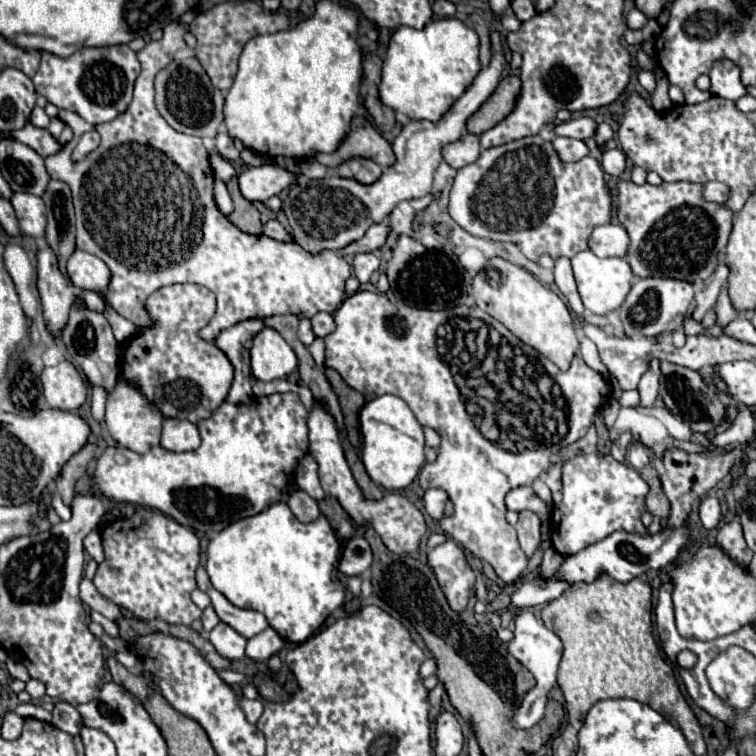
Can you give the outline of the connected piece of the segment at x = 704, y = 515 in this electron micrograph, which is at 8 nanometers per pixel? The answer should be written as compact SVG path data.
M705 497L699 505L699 519L703 523L705 529L713 529L717 527L719 523L719 517L721 517L721 507L719 507L719 501L717 497Z

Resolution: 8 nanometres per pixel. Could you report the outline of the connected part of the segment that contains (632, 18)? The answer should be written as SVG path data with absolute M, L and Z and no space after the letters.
M631 9L631 11L627 13L627 27L629 27L629 29L641 29L645 23L647 23L647 17L645 17L641 11Z

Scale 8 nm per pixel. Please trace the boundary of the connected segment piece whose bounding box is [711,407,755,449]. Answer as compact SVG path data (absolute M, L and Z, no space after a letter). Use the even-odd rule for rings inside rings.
M739 407L739 415L733 421L733 425L727 431L717 433L711 445L715 449L727 449L731 443L749 443L753 439L753 433L755 433L753 413L747 407Z

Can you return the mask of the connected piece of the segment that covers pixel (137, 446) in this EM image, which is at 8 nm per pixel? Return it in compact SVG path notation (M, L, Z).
M117 381L115 389L107 395L105 423L107 423L109 435L111 435L121 447L131 449L131 451L135 451L135 453L147 453L151 447L159 445L163 415L161 415L161 411L157 411L157 407L153 407L153 403L149 403L149 401L141 395L141 391L137 391L135 387L127 385L125 381Z

